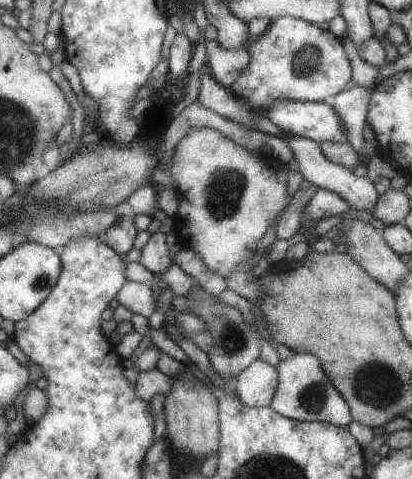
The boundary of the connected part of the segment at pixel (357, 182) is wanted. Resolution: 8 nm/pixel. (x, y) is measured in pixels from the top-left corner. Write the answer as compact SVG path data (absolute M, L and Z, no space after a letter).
M287 135L287 145L293 151L294 159L298 161L298 170L303 174L304 179L310 181L318 188L325 188L349 202L351 208L357 208L363 211L372 211L374 203L377 201L379 195L375 193L374 183L367 177L358 177L353 174L353 170L348 167L333 163L329 161L320 148L320 143L315 140L300 136L300 135Z

